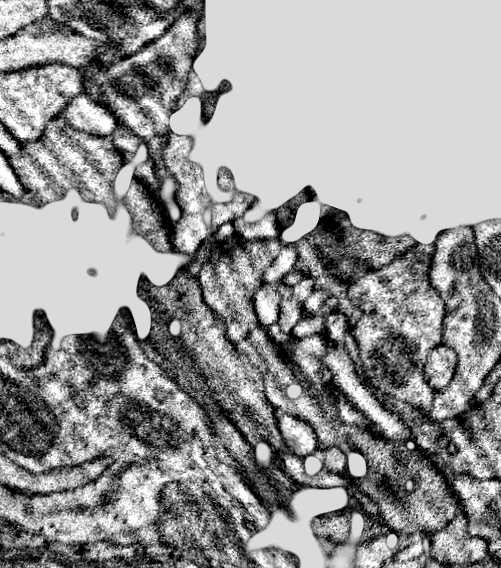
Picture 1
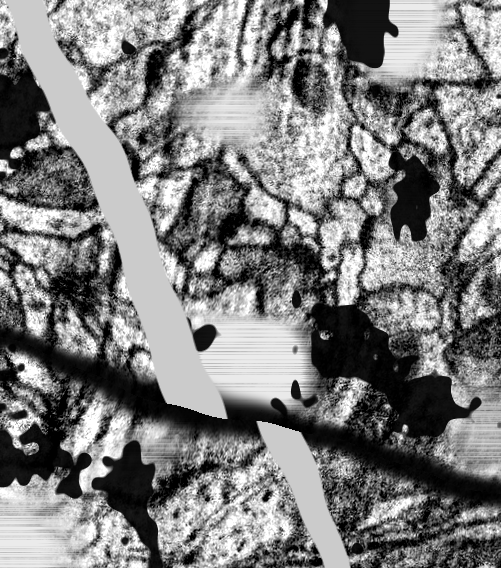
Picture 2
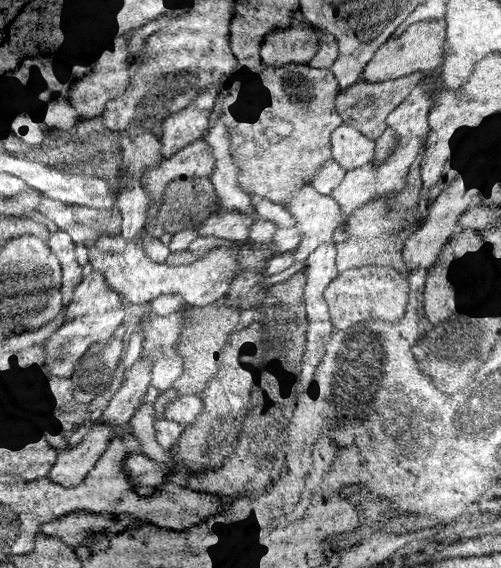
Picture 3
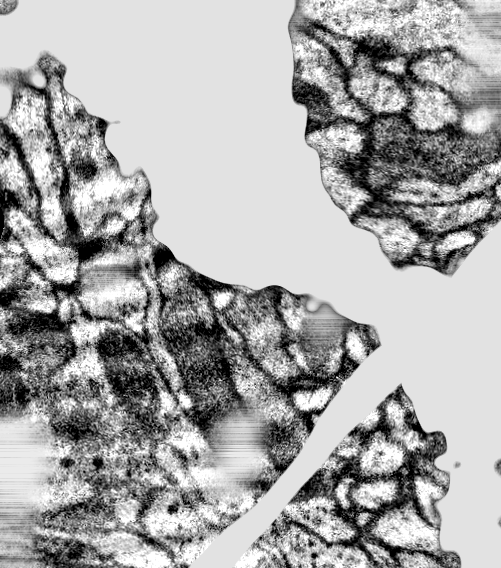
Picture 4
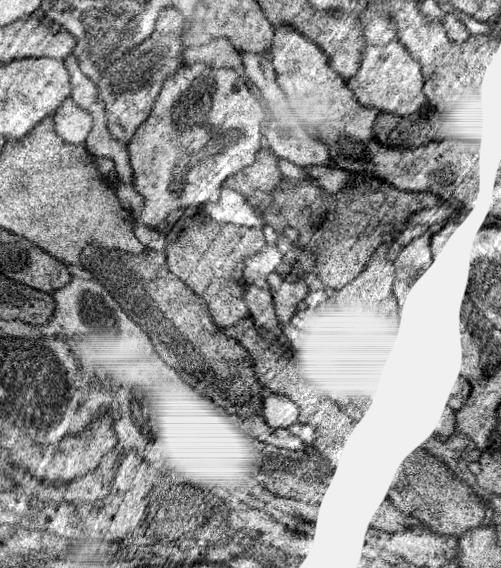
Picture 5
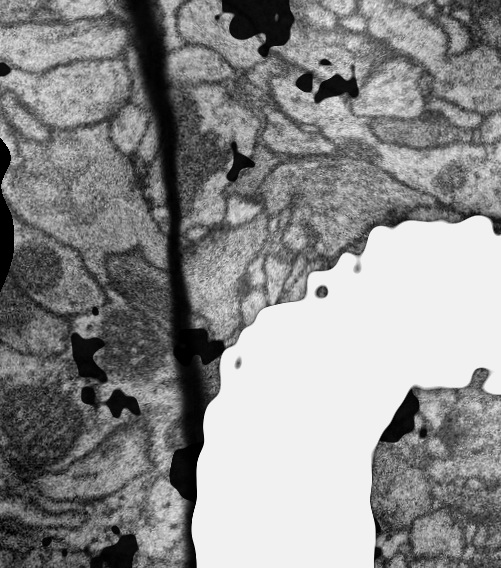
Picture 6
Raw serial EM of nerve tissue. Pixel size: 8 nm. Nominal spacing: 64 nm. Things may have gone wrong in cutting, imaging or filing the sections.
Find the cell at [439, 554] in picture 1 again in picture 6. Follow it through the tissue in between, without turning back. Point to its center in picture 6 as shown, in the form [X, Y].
[433, 535]

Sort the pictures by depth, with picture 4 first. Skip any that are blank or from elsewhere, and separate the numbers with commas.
4, 3, 2, 1, 5, 6

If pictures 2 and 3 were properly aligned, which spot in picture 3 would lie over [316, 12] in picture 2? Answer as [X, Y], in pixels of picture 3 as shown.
[307, 30]

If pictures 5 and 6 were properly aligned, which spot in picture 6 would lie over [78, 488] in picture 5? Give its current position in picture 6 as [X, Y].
[90, 507]

